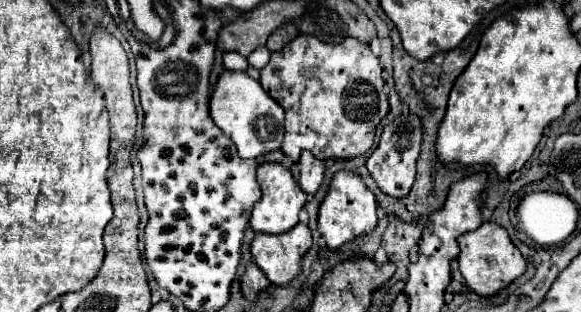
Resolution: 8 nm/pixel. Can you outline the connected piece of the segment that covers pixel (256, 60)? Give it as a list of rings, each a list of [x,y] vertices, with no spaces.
[[[259,46],[255,52],[251,52],[251,54],[247,56],[247,60],[249,60],[251,66],[255,66],[257,70],[261,70],[261,68],[269,62],[269,56],[271,56],[271,52],[267,50],[267,46]]]

